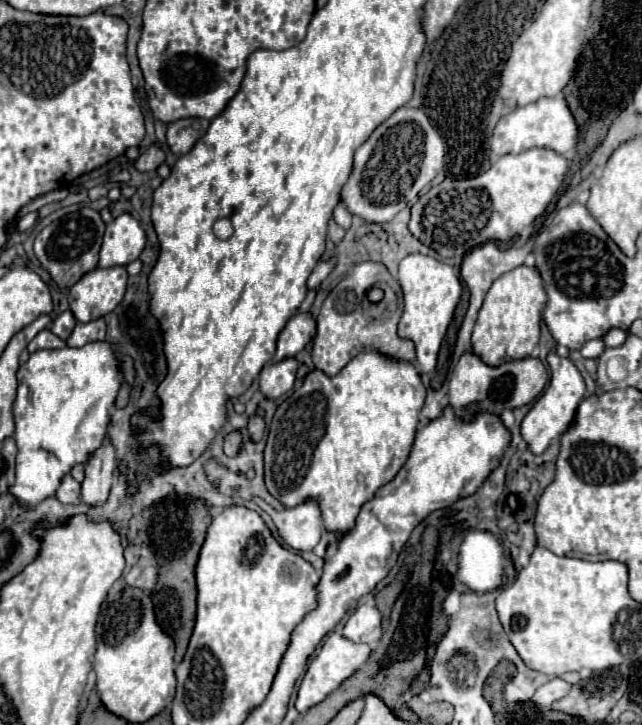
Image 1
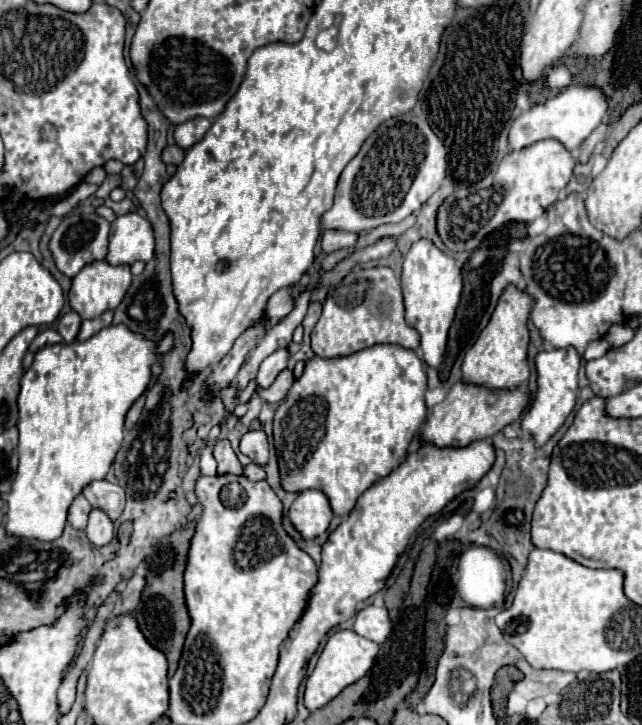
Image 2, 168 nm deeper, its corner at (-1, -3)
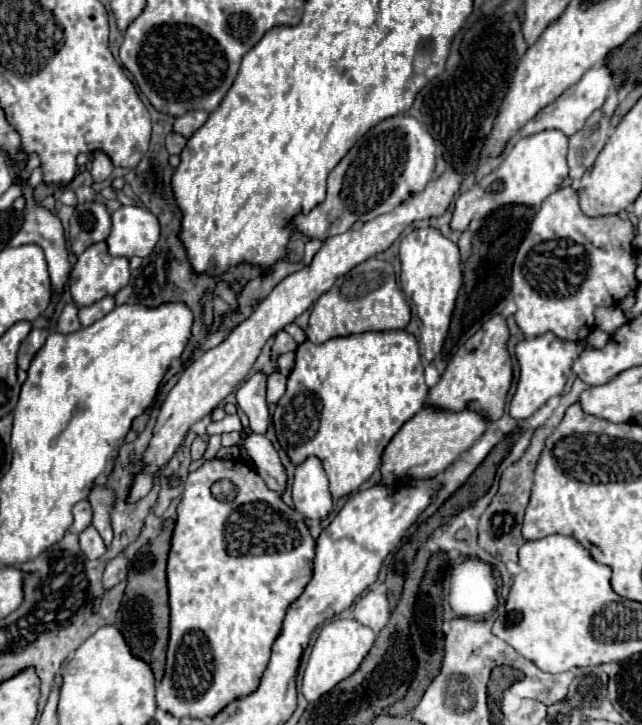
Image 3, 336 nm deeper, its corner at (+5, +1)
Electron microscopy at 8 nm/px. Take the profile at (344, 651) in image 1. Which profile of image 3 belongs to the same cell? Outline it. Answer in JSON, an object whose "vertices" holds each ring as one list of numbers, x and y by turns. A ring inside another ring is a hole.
{"vertices":[[339,618,325,624,313,644,313,650,311,650,311,656,303,674,303,686,301,686,303,696,309,702,315,702,333,686,337,686,341,680,349,678,359,668,359,664,371,650,373,642,375,642,375,632,359,624,355,618]]}

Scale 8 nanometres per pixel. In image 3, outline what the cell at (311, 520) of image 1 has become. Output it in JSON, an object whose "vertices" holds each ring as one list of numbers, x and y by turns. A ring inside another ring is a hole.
{"vertices":[[309,456,305,462,295,466,293,502,305,518,327,518,333,508,325,470,321,460,315,456]]}

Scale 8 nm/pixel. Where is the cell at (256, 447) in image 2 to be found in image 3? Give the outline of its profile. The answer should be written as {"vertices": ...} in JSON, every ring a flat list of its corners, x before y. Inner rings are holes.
{"vertices":[[249,434,249,438,243,442,243,446,245,446,247,456,255,464,257,474,265,480,267,488,283,494,287,488,287,472,285,472,273,444,261,434]]}

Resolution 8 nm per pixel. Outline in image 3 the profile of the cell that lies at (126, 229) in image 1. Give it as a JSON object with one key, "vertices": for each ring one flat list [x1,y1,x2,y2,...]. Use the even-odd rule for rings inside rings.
{"vertices":[[121,206,113,212,113,228,107,238,111,256,145,258,159,240,159,220,141,206]]}

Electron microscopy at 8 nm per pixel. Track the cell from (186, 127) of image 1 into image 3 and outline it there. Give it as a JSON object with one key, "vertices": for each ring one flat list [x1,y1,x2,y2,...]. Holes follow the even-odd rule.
{"vertices":[[201,110,187,112,187,114,183,114,183,116,179,116,179,118,175,120,173,130,179,132,179,134,183,134,185,138,191,138,193,132,205,124,207,116,209,116,209,114,207,114,207,112,201,112]]}

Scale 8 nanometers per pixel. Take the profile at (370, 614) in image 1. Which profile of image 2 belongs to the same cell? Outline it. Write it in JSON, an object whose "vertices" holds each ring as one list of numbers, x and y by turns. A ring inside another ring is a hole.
{"vertices":[[367,606,355,616,355,626,353,632,357,632,363,638,369,638,377,644,383,644,383,640,391,632,391,620,387,616,385,606]]}

